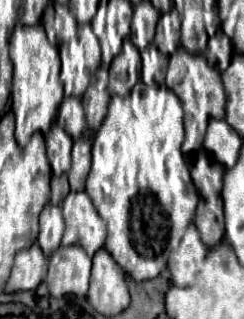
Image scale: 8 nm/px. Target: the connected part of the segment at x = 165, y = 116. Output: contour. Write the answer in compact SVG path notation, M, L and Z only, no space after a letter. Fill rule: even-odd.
M138 82L126 97L112 97L108 115L94 137L92 171L86 181L86 193L92 199L98 215L108 223L106 249L134 281L158 277L158 273L166 267L168 255L178 247L186 227L194 219L198 191L192 183L190 169L181 149L184 141L182 117L182 103L174 91L165 85L156 88Z

